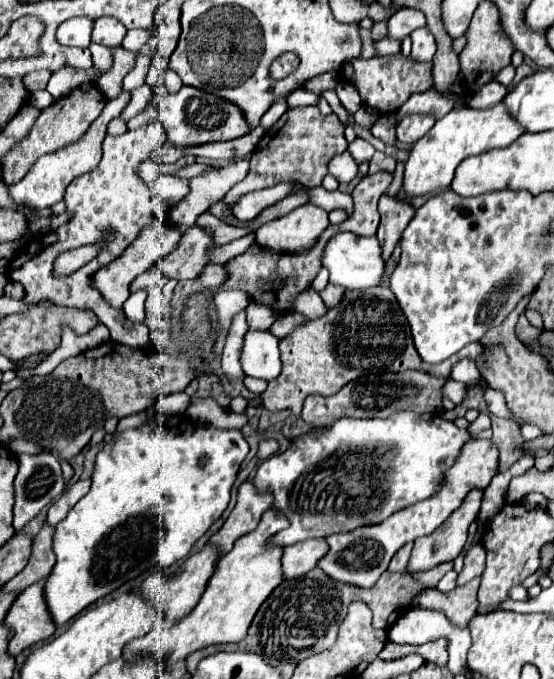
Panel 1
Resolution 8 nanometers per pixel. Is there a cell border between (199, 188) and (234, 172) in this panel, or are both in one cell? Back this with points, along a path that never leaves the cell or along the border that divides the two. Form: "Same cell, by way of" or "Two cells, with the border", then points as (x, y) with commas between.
Same cell, by way of (216, 182)

